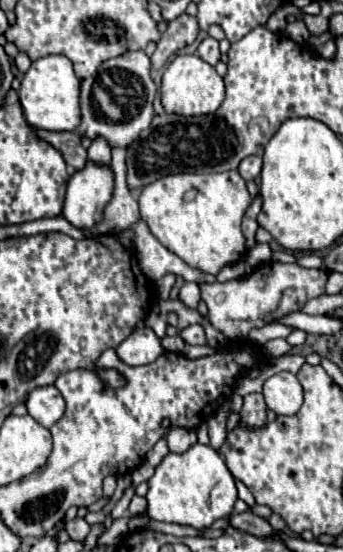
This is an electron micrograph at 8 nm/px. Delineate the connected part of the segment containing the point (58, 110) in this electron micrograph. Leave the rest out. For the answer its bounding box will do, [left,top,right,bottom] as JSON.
[18,55,80,131]

